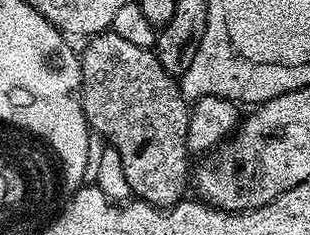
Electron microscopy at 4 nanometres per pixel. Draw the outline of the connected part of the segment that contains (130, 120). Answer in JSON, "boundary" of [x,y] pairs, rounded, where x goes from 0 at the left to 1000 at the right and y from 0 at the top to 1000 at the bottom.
{"boundary":[[[358,132],[310,145],[271,179],[274,213],[258,213],[261,251],[261,451],[274,477],[274,506],[287,523],[290,553],[326,583],[342,583],[348,613],[384,643],[384,677],[397,711],[397,745],[410,762],[410,796],[419,826],[445,855],[468,855],[481,872],[503,872],[510,889],[545,889],[555,872],[574,872],[600,834],[597,766],[606,774],[616,753],[616,655],[603,626],[603,557],[610,553],[610,468],[603,417],[584,396],[584,366],[574,332],[558,328],[513,268],[503,221],[494,209],[435,200],[435,183],[410,183],[387,149],[371,149]]]}

